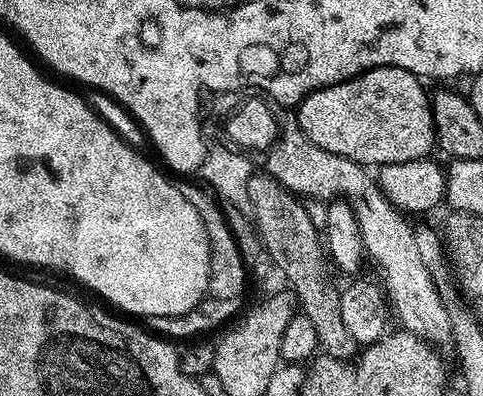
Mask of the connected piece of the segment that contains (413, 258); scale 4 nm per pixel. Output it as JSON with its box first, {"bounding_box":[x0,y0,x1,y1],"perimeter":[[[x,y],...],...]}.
{"bounding_box":[272,128,450,345],"perimeter":[[[299,128],[297,131],[287,131],[287,143],[283,143],[283,151],[275,155],[275,173],[272,177],[300,197],[316,195],[322,201],[342,197],[357,217],[366,258],[379,266],[378,278],[387,292],[394,314],[396,311],[403,322],[400,323],[402,330],[411,331],[436,345],[446,344],[450,340],[449,313],[445,313],[445,305],[441,305],[441,297],[437,297],[435,282],[429,277],[429,269],[425,269],[425,261],[421,261],[415,227],[400,208],[394,207],[383,196],[376,176],[368,168],[317,145],[307,147],[307,138]]]}

